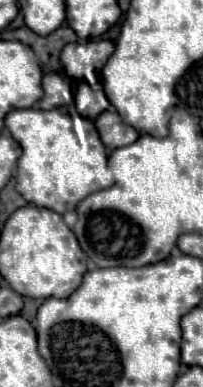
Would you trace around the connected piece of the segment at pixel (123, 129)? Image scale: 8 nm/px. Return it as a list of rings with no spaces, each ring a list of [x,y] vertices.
[[[104,111],[94,123],[100,133],[102,143],[108,149],[118,149],[118,147],[130,145],[140,137],[140,133],[134,127],[130,127],[128,123],[124,123],[120,119],[120,115],[114,111]]]

